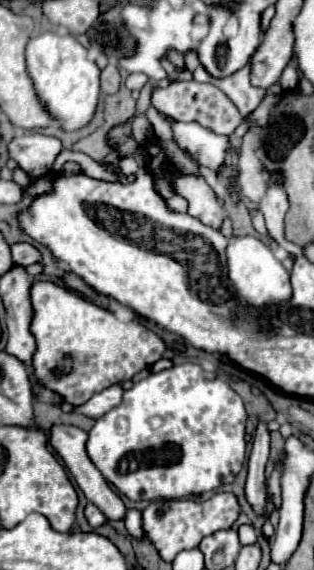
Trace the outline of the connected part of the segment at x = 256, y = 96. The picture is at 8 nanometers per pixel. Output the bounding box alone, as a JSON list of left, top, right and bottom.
[193,61,265,117]

